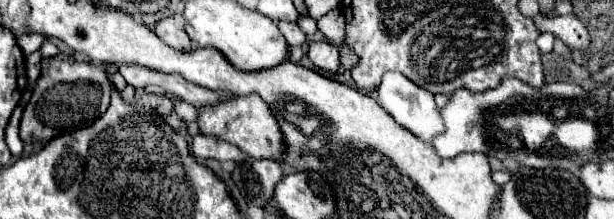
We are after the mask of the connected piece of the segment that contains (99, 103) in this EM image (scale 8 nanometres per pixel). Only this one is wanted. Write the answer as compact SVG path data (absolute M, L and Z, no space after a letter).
M56 55L42 59L42 73L34 87L30 105L24 107L20 121L20 139L28 145L46 145L54 137L88 127L104 115L114 85L110 73L92 61L80 61L72 55Z

